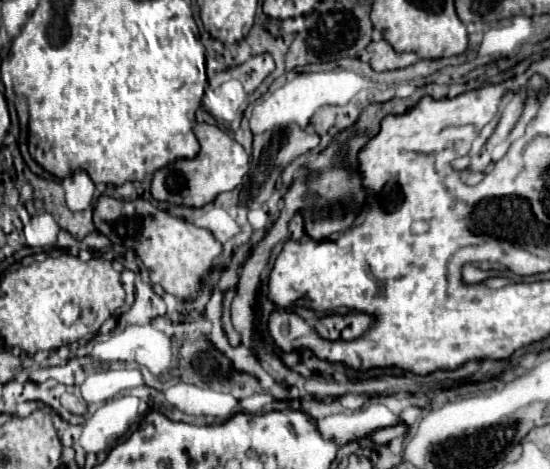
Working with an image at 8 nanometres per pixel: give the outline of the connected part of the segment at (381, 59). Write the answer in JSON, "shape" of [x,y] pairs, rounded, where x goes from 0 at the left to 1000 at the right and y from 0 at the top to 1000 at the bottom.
{"shape":[[[698,83],[695,87],[676,87],[669,96],[673,113],[673,143],[680,151],[713,151],[713,147],[731,147],[760,130],[753,113],[724,113],[716,109]]]}

